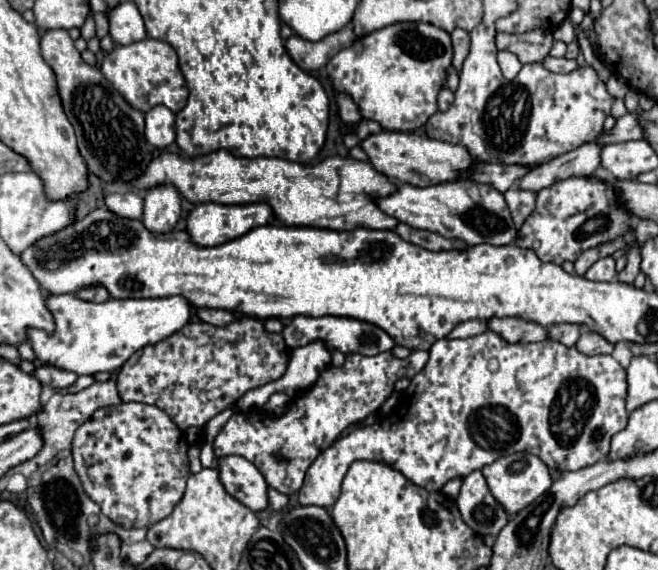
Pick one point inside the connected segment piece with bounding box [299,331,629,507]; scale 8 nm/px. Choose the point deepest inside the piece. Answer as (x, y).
(458, 415)

